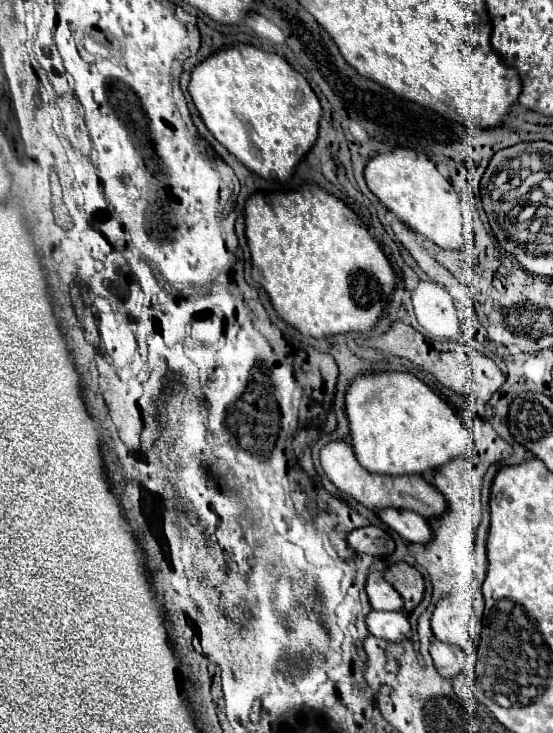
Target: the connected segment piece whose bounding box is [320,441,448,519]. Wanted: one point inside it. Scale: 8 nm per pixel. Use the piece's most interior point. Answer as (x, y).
(374, 491)

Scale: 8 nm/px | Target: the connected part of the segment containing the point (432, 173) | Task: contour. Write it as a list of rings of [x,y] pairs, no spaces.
[[[394,149],[390,153],[380,153],[372,157],[364,169],[364,179],[368,189],[380,199],[380,203],[396,213],[406,225],[410,225],[416,233],[428,237],[442,249],[460,251],[466,243],[462,233],[462,213],[460,213],[460,197],[454,191],[452,183],[442,177],[424,153],[412,149]]]

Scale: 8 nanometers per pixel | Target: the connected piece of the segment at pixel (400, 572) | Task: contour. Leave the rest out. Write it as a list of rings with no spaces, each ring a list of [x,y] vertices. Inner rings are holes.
[[[404,561],[394,563],[394,565],[386,567],[384,579],[402,595],[404,609],[408,613],[422,601],[424,579],[422,579],[422,573],[418,569],[414,569],[412,565],[408,565]]]

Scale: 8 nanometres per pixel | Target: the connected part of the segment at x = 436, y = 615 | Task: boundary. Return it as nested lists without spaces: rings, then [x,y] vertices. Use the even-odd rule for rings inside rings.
[[[442,599],[432,613],[430,625],[436,639],[460,647],[466,655],[476,655],[482,625],[472,601]]]

